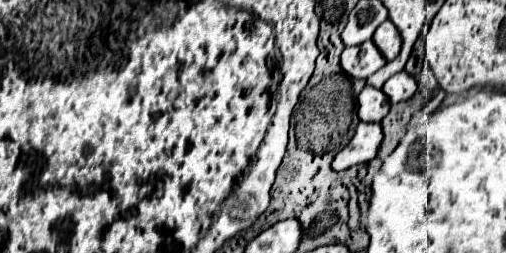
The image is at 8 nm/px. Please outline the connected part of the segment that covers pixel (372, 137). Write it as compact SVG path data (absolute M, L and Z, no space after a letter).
M359 123L353 139L349 141L349 145L343 151L337 153L331 167L335 171L343 171L353 165L371 161L379 153L381 141L383 141L383 131L381 131L379 123Z

